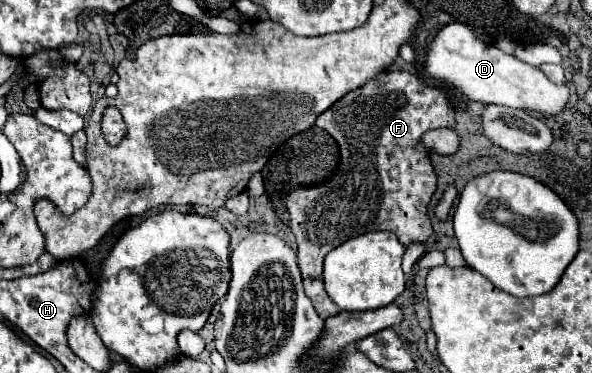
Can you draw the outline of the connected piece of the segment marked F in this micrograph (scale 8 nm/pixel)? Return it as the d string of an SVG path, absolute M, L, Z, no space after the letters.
M407 71L379 73L317 117L315 125L339 143L339 171L319 187L295 189L287 197L287 211L297 239L297 263L303 273L305 293L321 319L339 313L323 289L321 275L323 259L331 249L351 237L381 229L395 233L405 247L429 239L433 227L427 207L435 193L437 177L419 139L425 131L453 127L453 123L453 109L445 93Z

